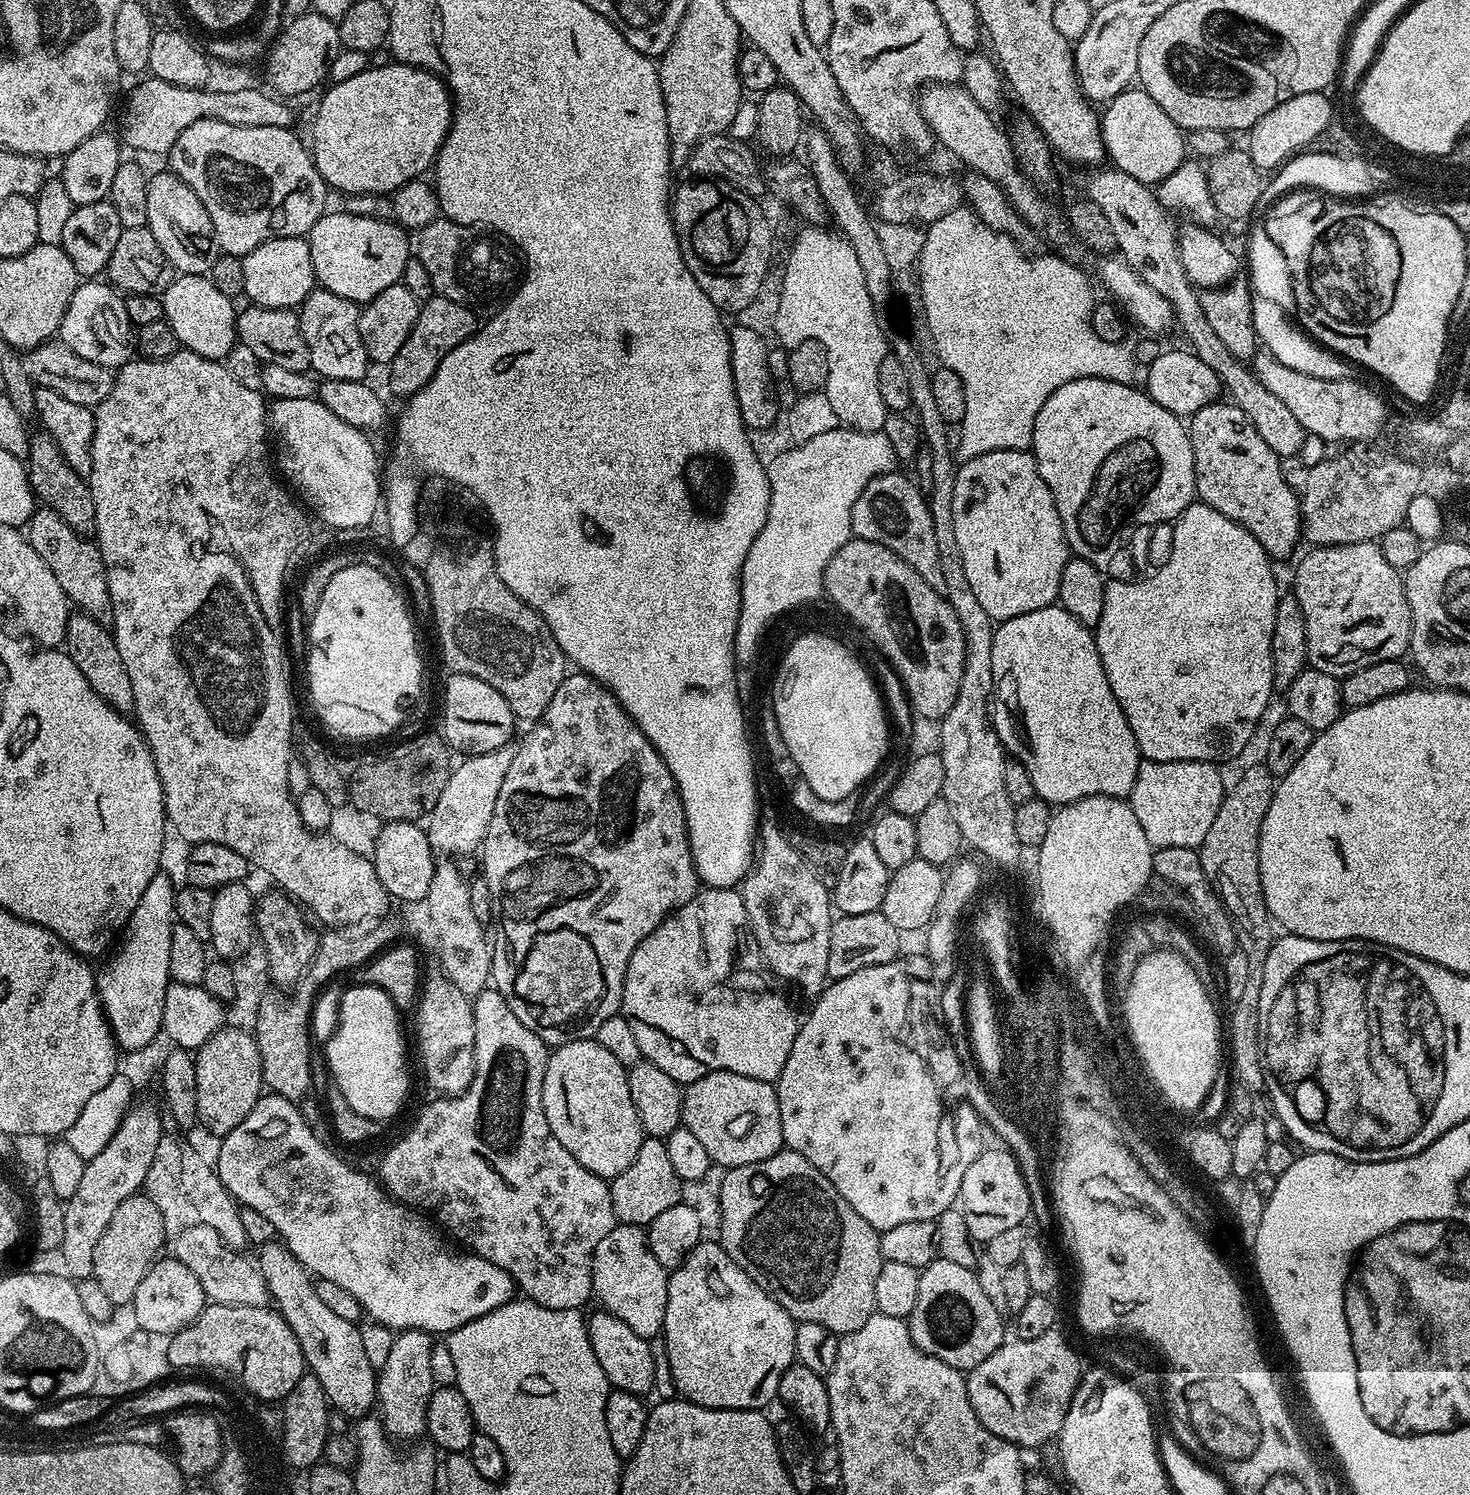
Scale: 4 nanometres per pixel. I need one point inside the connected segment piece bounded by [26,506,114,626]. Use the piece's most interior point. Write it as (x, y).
(76, 561)

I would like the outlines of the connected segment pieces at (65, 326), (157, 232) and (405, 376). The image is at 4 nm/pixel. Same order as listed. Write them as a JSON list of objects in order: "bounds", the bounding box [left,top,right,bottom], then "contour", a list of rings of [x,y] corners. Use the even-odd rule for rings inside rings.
[{"bounds":[58,278,134,370],"contour":[[[96,278],[82,282],[66,306],[66,314],[60,323],[58,339],[60,343],[70,346],[78,358],[94,362],[103,368],[118,370],[134,356],[134,326],[126,318],[124,296],[107,282]]]},{"bounds":[146,170,222,276],"contour":[[[163,170],[157,176],[148,176],[146,190],[146,227],[152,231],[158,246],[162,246],[162,254],[172,263],[177,273],[186,276],[203,276],[214,266],[214,262],[222,255],[216,245],[214,226],[210,222],[210,214],[206,214],[206,206],[198,202],[198,194],[182,182],[171,170]]]},{"bounds":[387,294,478,398],"contour":[[[439,294],[433,295],[432,299],[425,300],[420,305],[418,322],[414,322],[414,330],[410,330],[410,338],[402,342],[402,347],[398,349],[398,354],[394,354],[391,364],[387,365],[388,384],[392,387],[392,392],[401,398],[413,396],[442,366],[442,358],[454,350],[466,338],[470,338],[478,327],[477,313],[471,308],[462,306],[450,298]]]}]

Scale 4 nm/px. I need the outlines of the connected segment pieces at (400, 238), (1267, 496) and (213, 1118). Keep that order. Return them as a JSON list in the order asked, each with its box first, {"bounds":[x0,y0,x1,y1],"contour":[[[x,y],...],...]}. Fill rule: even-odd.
[{"bounds":[306,210,410,306],"contour":[[[343,210],[331,212],[320,216],[306,237],[310,246],[310,262],[314,262],[314,274],[319,287],[330,290],[330,294],[338,294],[338,298],[353,300],[363,306],[382,294],[386,286],[394,286],[403,281],[406,262],[410,258],[410,236],[405,229],[390,220],[358,218]]]},{"bounds":[1186,402,1302,557],"contour":[[[1233,402],[1224,403],[1202,406],[1186,424],[1194,450],[1199,503],[1209,504],[1254,534],[1269,557],[1288,556],[1302,540],[1300,496],[1284,477],[1281,457],[1258,434],[1250,418]]]},{"bounds":[194,1026,266,1138],"contour":[[[221,1026],[194,1052],[198,1074],[198,1120],[216,1138],[228,1135],[259,1102],[266,1085],[262,1074],[262,1058],[255,1035],[244,1028]]]}]

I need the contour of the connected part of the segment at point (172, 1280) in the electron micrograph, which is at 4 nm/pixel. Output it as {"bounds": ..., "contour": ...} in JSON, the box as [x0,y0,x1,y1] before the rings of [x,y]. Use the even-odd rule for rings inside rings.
{"bounds":[130,1258,206,1332],"contour":[[[161,1258],[152,1265],[152,1269],[142,1278],[138,1290],[130,1305],[136,1313],[138,1326],[151,1332],[180,1332],[194,1323],[206,1303],[206,1297],[198,1278],[189,1267],[175,1258]]]}

